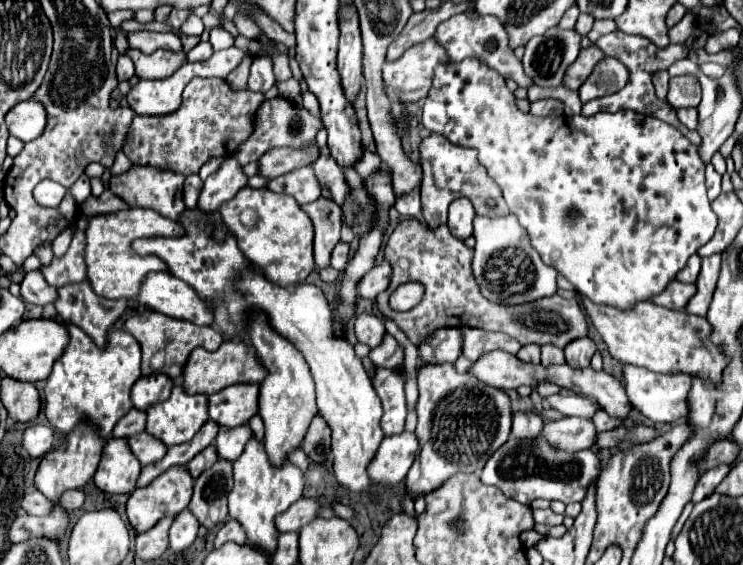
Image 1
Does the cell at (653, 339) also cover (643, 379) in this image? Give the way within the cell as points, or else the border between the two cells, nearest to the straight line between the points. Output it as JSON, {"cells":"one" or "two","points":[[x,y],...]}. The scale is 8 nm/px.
{"cells":"two","points":[[624,365],[640,366],[651,372],[666,373],[666,375],[682,372],[693,378]]}

